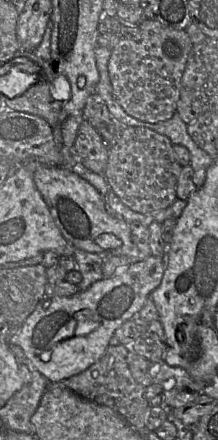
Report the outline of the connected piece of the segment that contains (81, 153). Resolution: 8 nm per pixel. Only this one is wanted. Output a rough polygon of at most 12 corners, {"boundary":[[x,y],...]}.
{"boundary":[[86,120],[74,144],[77,159],[103,175],[109,145]]}

